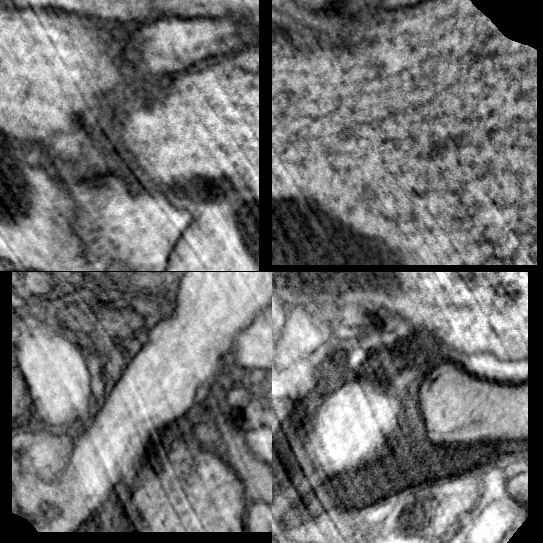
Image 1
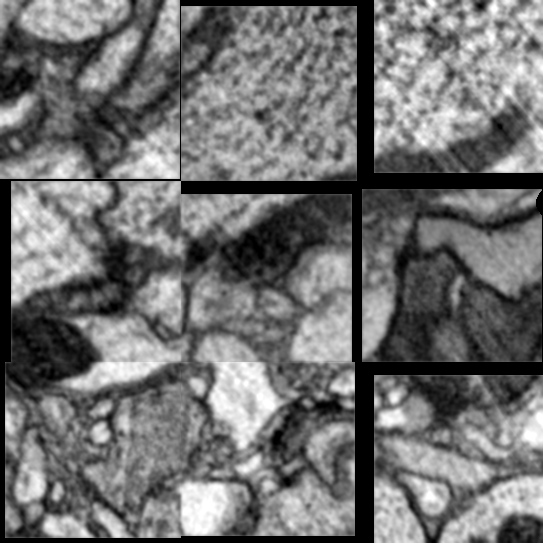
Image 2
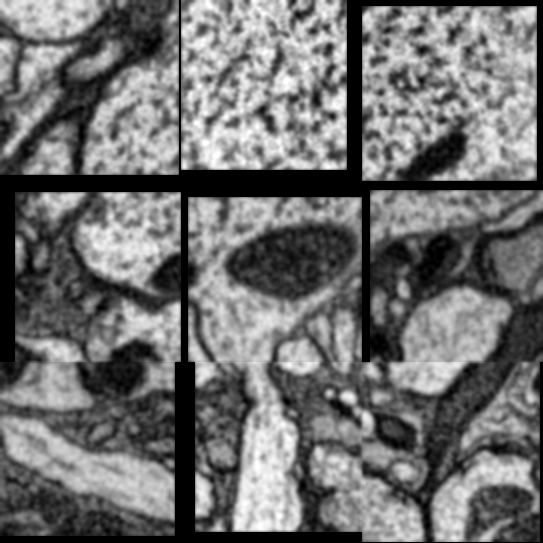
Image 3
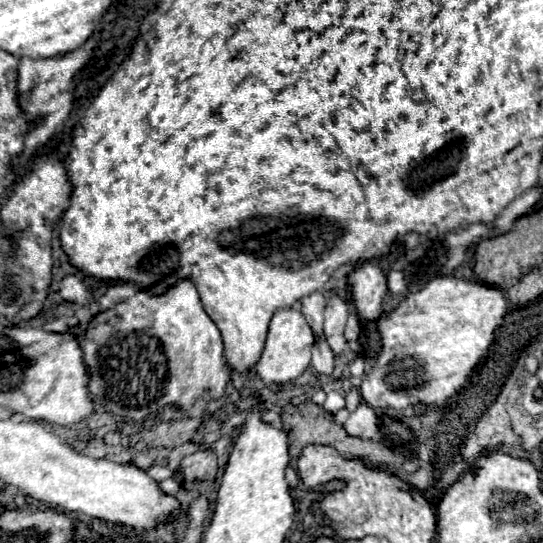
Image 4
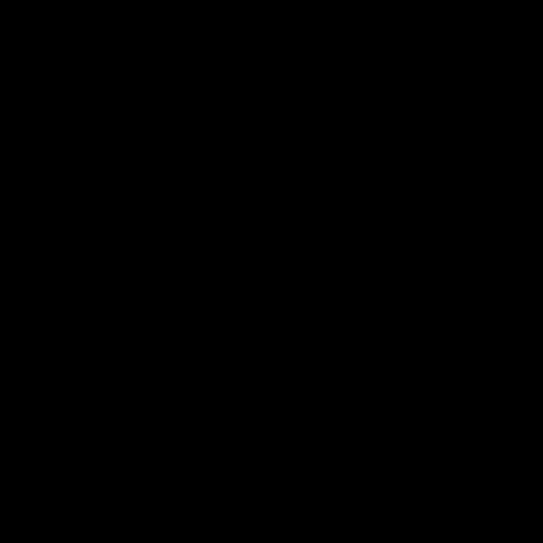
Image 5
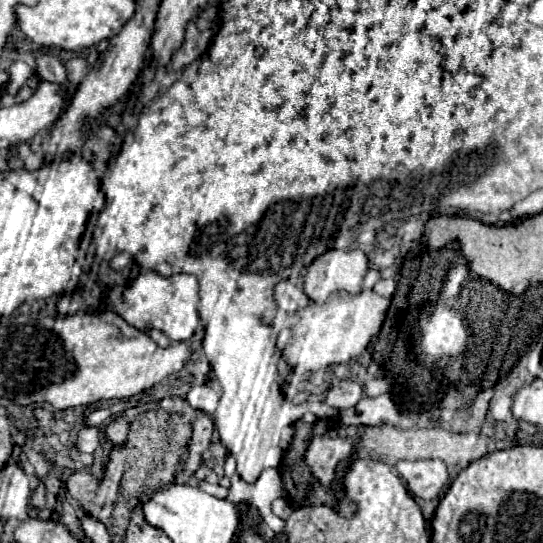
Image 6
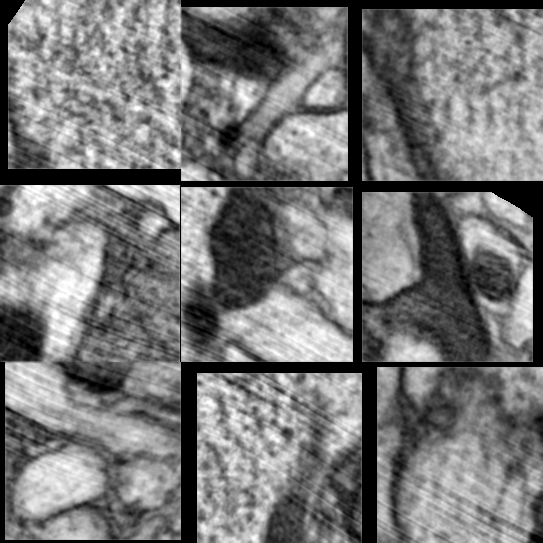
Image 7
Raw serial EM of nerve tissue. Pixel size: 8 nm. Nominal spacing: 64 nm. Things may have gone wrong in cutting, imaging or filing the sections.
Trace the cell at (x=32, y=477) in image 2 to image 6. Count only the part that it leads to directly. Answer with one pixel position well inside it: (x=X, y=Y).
(x=10, y=494)

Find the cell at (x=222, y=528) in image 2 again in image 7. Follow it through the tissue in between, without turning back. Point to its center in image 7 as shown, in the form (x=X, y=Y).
(x=59, y=480)

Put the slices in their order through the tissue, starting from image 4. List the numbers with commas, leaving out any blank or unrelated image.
4, 3, 1, 7, 6, 2

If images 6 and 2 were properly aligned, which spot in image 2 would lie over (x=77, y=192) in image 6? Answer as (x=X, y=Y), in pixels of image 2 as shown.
(x=84, y=185)

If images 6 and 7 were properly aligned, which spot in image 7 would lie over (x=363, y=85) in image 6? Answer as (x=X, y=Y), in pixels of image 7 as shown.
(x=180, y=73)

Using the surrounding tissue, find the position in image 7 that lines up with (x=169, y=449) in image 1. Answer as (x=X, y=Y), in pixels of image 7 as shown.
(x=96, y=367)

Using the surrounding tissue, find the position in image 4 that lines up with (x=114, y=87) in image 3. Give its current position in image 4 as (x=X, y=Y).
(x=110, y=97)

